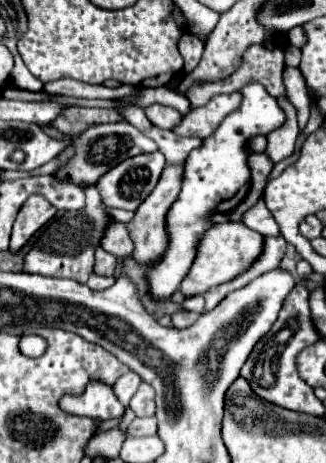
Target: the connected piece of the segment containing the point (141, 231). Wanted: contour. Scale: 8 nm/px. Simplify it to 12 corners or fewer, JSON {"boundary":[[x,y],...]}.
{"boundary":[[183,163],[165,165],[127,225],[133,259],[165,251],[165,211],[181,191]]}

